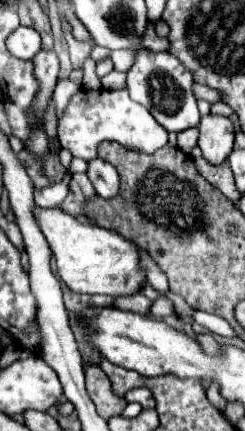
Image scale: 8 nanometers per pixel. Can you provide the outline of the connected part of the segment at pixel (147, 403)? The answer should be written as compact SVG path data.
M134 388L126 394L126 402L138 402L142 404L144 410L150 410L150 408L156 408L156 400L152 396L152 392L148 388Z

